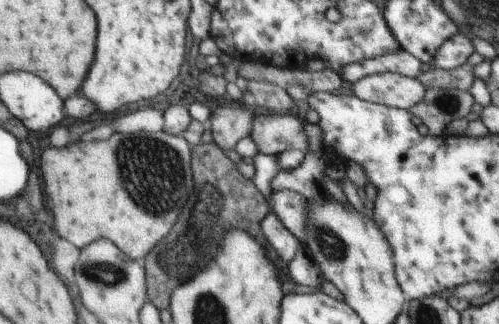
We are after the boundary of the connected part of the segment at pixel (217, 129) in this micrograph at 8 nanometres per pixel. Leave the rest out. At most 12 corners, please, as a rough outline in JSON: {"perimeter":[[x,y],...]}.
{"perimeter":[[219,105],[209,118],[213,142],[232,150],[251,133],[253,107]]}

